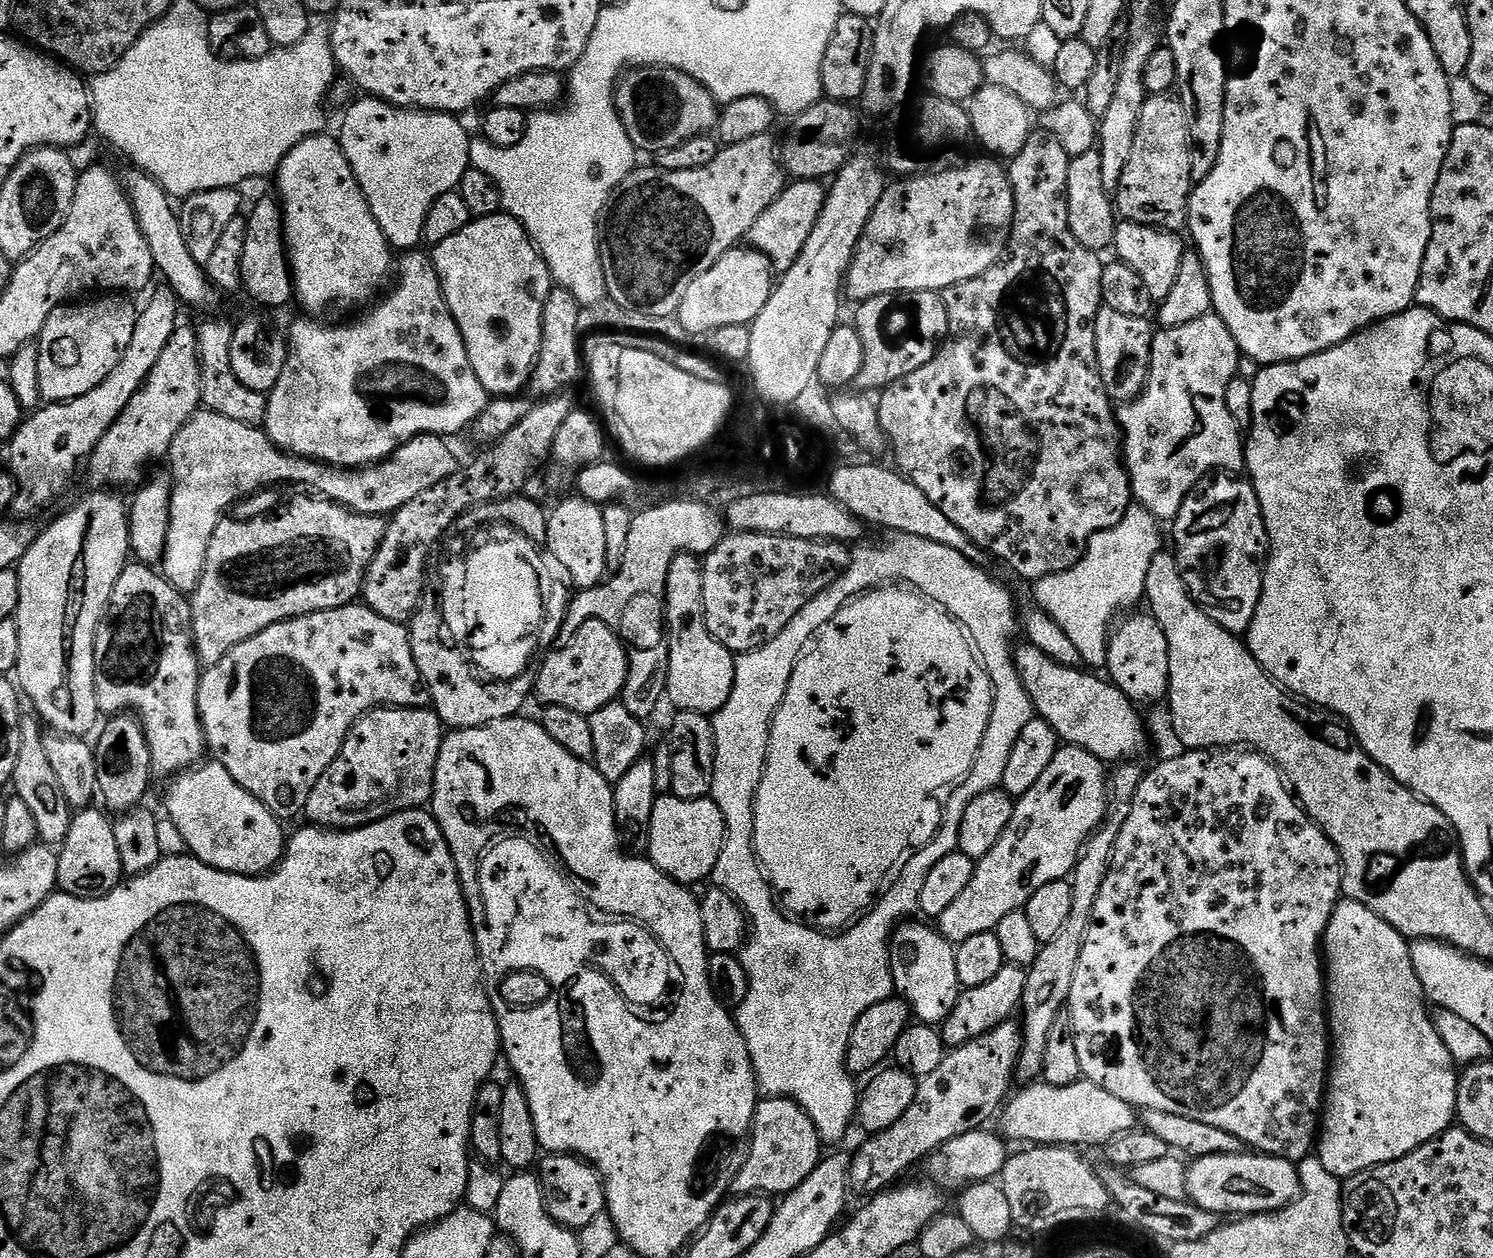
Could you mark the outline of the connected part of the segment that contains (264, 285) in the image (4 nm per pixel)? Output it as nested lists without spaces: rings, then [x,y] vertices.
[[[260,200],[252,213],[247,213],[248,229],[242,246],[240,275],[246,292],[268,308],[284,308],[294,300],[294,281],[290,267],[290,256],[286,251],[282,208],[272,200]]]

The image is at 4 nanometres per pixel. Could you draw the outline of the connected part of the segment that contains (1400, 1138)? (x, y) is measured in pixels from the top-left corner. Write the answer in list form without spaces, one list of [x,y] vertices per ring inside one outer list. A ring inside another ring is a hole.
[[[1341,899],[1336,905],[1334,914],[1324,931],[1322,941],[1322,964],[1326,969],[1326,1019],[1330,1033],[1330,1067],[1326,1085],[1326,1111],[1322,1116],[1322,1127],[1318,1132],[1318,1143],[1315,1145],[1315,1155],[1338,1178],[1357,1176],[1368,1168],[1376,1168],[1386,1162],[1394,1162],[1430,1142],[1435,1136],[1441,1136],[1453,1127],[1456,1120],[1456,1082],[1458,1079],[1458,1065],[1453,1060],[1450,1050],[1446,1050],[1446,1042],[1438,1038],[1438,1030],[1432,1025],[1429,1005],[1424,998],[1424,991],[1418,982],[1418,974],[1414,974],[1414,962],[1410,962],[1410,944],[1401,934],[1396,932],[1374,910],[1362,906],[1356,900]]]

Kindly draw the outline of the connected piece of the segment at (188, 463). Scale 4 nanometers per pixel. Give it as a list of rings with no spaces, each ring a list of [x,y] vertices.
[[[197,411],[192,419],[178,430],[172,443],[170,461],[172,460],[172,494],[170,506],[170,522],[166,534],[166,550],[162,561],[162,575],[170,582],[172,588],[190,594],[198,586],[204,573],[206,550],[210,546],[210,538],[218,527],[224,512],[235,500],[256,492],[259,488],[268,488],[271,484],[309,484],[317,497],[330,500],[334,504],[343,504],[345,508],[361,516],[387,517],[396,512],[406,502],[418,498],[422,490],[430,490],[430,486],[438,486],[448,476],[453,476],[458,467],[456,452],[443,436],[415,436],[406,442],[393,456],[359,470],[345,470],[323,462],[289,454],[283,448],[277,448],[268,433],[260,428],[251,428],[249,424],[234,422],[234,418],[226,418],[217,412]]]

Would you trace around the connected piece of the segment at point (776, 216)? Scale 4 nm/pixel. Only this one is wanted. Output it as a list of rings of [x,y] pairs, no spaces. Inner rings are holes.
[[[792,180],[784,193],[768,207],[747,234],[751,247],[768,259],[777,273],[790,270],[810,237],[824,206],[826,188],[819,180]]]

